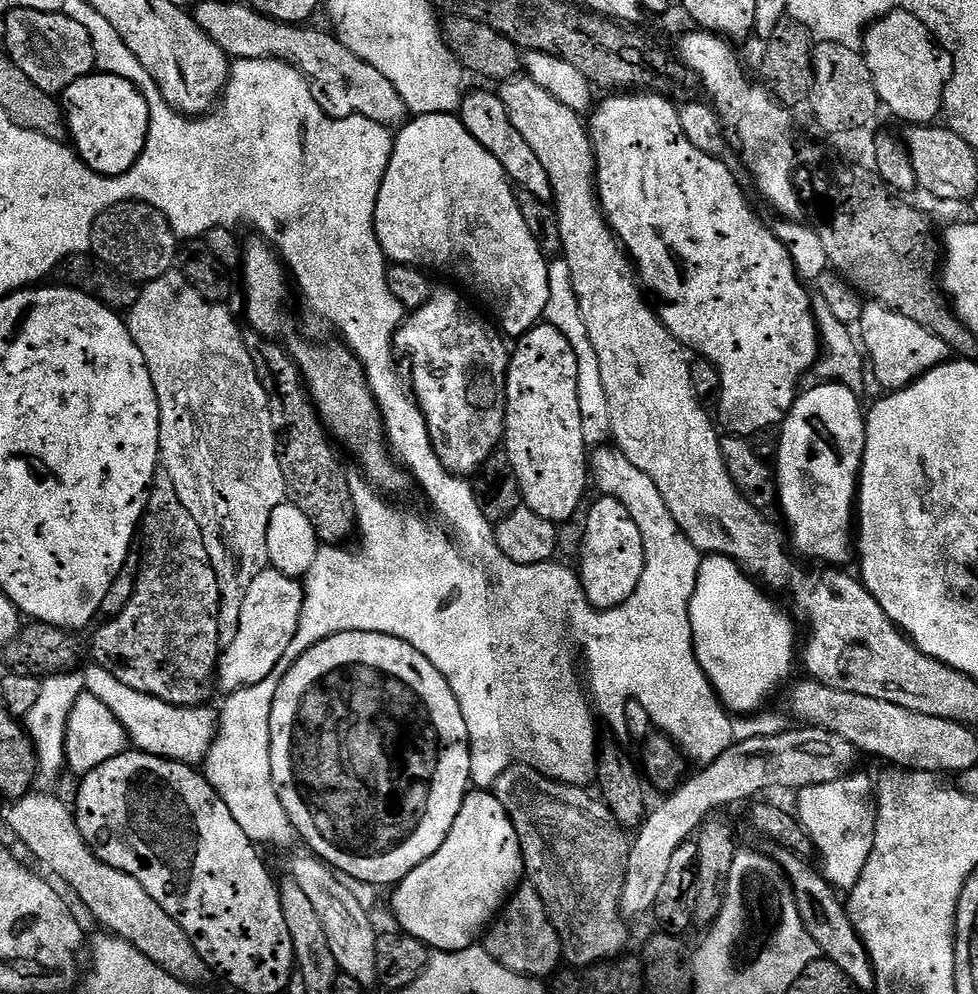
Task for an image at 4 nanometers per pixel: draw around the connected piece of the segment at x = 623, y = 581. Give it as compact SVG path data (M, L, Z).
M613 496L596 498L592 509L588 512L588 521L584 524L584 549L580 552L580 569L578 569L582 591L589 605L596 610L617 608L619 604L630 598L630 594L638 590L643 569L644 543L640 526L632 519L630 510L626 510L626 506L622 506L622 502L618 502Z

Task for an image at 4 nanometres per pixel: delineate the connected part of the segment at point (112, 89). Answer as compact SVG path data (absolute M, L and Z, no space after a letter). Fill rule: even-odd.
M103 74L78 78L62 93L62 111L71 147L80 161L100 176L126 174L146 146L148 103L124 78Z

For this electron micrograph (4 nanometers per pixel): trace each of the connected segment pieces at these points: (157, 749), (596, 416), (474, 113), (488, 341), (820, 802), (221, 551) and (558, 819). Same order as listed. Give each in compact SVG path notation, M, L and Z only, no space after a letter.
M92 666L89 672L83 673L83 677L87 695L102 702L112 711L114 718L118 718L133 749L148 756L160 756L164 760L174 760L177 764L189 766L199 765L212 749L212 739L218 731L218 716L215 711L207 712L209 709L204 706L179 708L138 690L130 690L130 686L118 682L114 674L99 666Z
M563 258L553 259L549 263L548 281L550 282L550 298L544 311L544 320L553 324L564 334L566 342L570 342L570 346L574 350L578 360L578 410L582 414L582 438L587 447L601 447L611 439L612 435L610 402L606 402L606 390L602 390L598 354L594 354L594 346L590 346L590 338L586 334L586 326L582 322L578 298L574 294L574 282L570 278L570 266Z
M472 92L468 96L467 93L460 101L458 115L460 121L466 126L466 130L470 130L472 137L487 152L494 154L494 158L498 158L498 162L504 168L504 173L517 189L534 194L534 198L545 202L552 200L552 187L542 170L542 162L534 158L534 150L526 146L518 130L514 130L514 126L508 121L508 115L499 95L492 93L491 96L488 92Z
M433 291L421 308L415 309L400 325L392 347L412 363L410 387L426 420L432 446L447 472L468 478L501 447L504 438L504 379L508 377L510 348L505 337L464 305L461 293Z
M859 774L845 776L843 780L835 780L821 788L799 789L798 796L798 819L812 840L813 849L817 853L820 851L824 859L824 879L837 890L851 890L858 882L862 870L866 870L866 862L874 846L876 805L873 777Z
M179 270L167 272L162 278L152 280L149 284L143 285L139 289L136 300L131 308L126 312L126 323L130 338L142 350L142 358L150 370L150 378L154 382L154 394L158 398L160 407L160 458L162 467L170 474L170 479L174 481L174 490L178 490L178 498L182 506L198 522L198 530L202 530L202 542L206 546L206 554L212 563L214 574L218 578L218 590L220 591L220 609L218 610L218 642L221 649L230 646L234 642L234 637L238 634L238 622L242 618L242 602L246 602L246 590L250 590L250 582L258 578L265 568L269 567L268 543L266 534L270 526L270 514L282 503L285 503L286 493L284 490L284 475L278 455L278 429L276 423L272 421L272 411L270 402L266 398L266 390L256 373L256 367L252 361L252 351L246 346L244 332L236 325L236 320L227 312L224 304L212 304L209 300L204 300L186 282L186 278Z
M514 764L506 769L494 785L494 795L518 834L527 883L539 894L544 909L548 911L548 919L560 936L563 959L567 963L569 960L572 963L569 965L576 970L615 960L628 944L628 928L620 911L620 899L630 840L624 837L627 835L619 827L613 826L603 815L600 817L580 792L583 791L571 784L558 784L547 776L541 776L538 770L525 764Z

